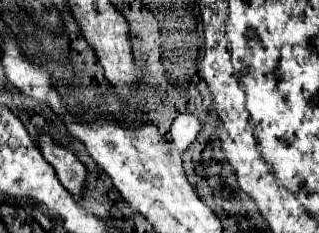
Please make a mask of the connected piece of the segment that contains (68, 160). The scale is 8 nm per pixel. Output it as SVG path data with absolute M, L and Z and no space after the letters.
M39 135L39 147L43 157L53 165L61 185L71 193L71 195L81 195L83 191L83 181L85 181L85 167L81 165L81 161L65 147L57 145L55 141L51 141L45 135Z

